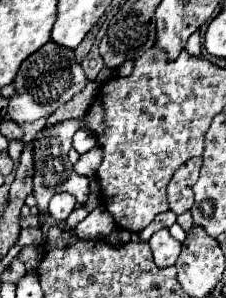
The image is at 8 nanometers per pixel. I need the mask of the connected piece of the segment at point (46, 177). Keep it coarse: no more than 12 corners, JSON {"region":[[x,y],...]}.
{"region":[[77,120],[47,128],[35,142],[37,206],[55,192],[84,205],[89,178],[75,174],[67,152]]}

